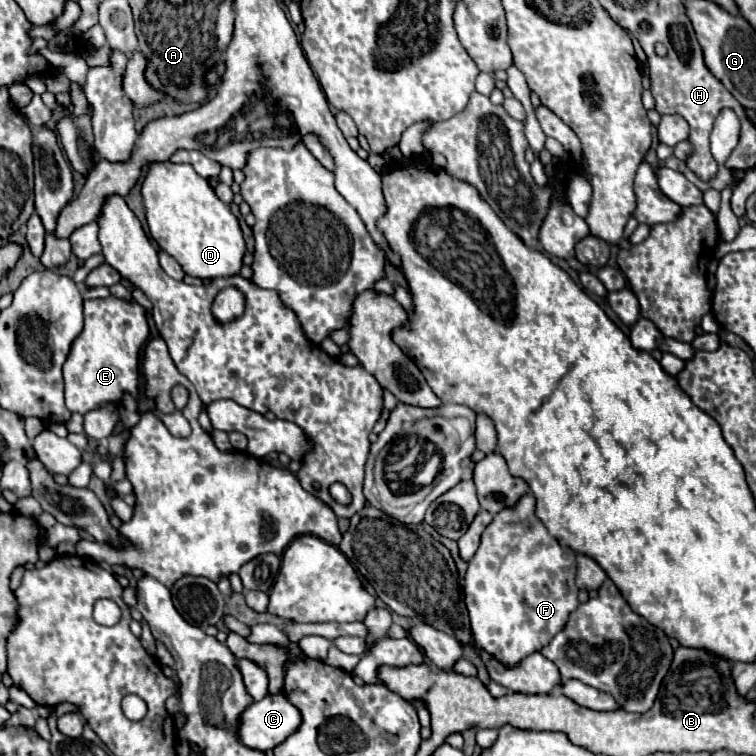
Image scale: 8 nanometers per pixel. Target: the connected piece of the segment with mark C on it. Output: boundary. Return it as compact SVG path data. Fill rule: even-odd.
M266 694L262 700L252 702L242 714L238 724L238 738L244 746L254 750L272 750L284 742L300 726L300 712L288 704L284 694Z

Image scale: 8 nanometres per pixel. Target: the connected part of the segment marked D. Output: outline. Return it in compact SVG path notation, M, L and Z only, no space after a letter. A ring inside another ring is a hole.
M150 162L142 182L142 196L152 238L178 260L186 274L202 280L238 274L246 252L238 220L216 196L208 180L196 174L190 164Z

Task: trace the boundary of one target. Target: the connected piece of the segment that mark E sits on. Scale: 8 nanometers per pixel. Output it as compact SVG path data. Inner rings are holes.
M108 296L106 300L84 302L84 330L74 340L68 360L64 362L64 396L70 412L86 414L92 408L100 408L104 402L120 402L122 392L138 394L140 356L150 328L146 310L138 302L118 300Z

